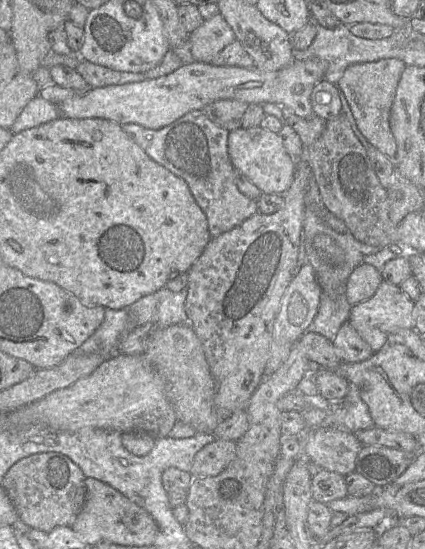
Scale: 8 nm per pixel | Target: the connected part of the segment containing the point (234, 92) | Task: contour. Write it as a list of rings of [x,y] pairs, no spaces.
[[[316,58],[294,60],[288,66],[271,72],[193,61],[160,78],[76,93],[58,104],[58,108],[61,117],[65,118],[101,118],[119,125],[138,124],[152,130],[163,128],[191,111],[203,110],[222,99],[258,105],[273,103],[300,118],[311,118],[316,116],[312,110],[311,93],[317,83],[324,79],[327,67],[326,61]]]

